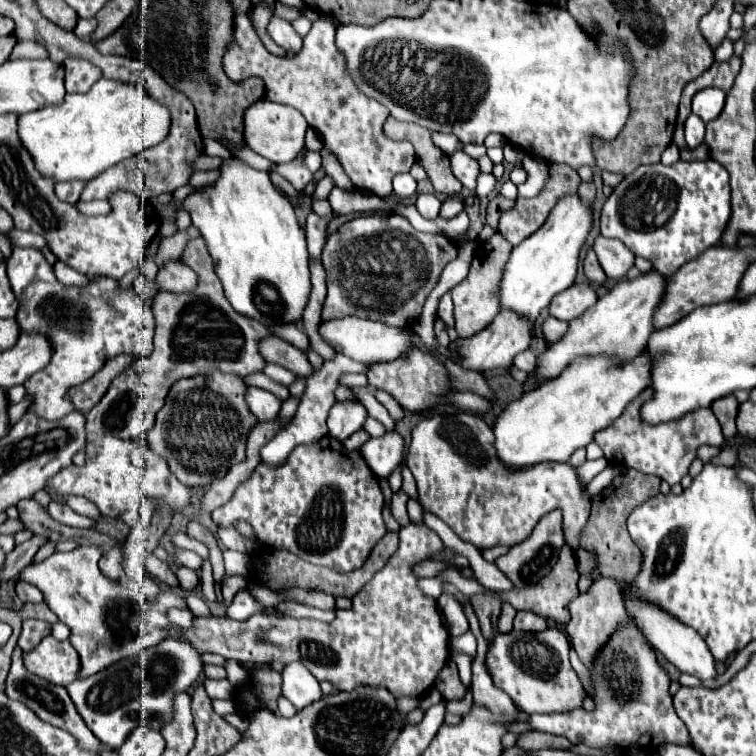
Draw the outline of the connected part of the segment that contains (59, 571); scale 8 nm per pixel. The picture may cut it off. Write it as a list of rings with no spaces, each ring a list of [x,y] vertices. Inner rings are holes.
[[[81,545],[67,553],[55,551],[41,563],[25,567],[21,573],[23,581],[37,585],[45,593],[45,603],[59,617],[59,621],[69,625],[69,641],[73,643],[81,661],[79,677],[99,673],[111,663],[137,655],[141,649],[163,641],[171,625],[165,611],[169,607],[185,605],[185,599],[171,591],[161,593],[155,603],[149,603],[141,593],[131,593],[117,581],[103,577],[97,567],[103,551],[105,549],[101,545]]]

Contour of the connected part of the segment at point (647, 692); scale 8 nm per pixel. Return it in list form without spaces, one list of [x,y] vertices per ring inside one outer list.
[[[629,615],[619,625],[617,633],[609,637],[609,645],[597,653],[597,665],[591,671],[591,687],[595,709],[573,709],[569,713],[555,715],[529,715],[527,723],[545,733],[561,735],[573,745],[583,743],[589,747],[615,747],[629,749],[637,747],[641,751],[655,751],[659,745],[693,745],[689,741],[689,731],[685,723],[677,717],[671,693],[669,693],[669,673],[657,661],[653,645],[639,633],[637,625]]]

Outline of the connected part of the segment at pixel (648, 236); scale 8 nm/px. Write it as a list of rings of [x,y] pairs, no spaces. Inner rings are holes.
[[[713,159],[707,161],[679,161],[671,167],[661,163],[657,165],[641,165],[631,175],[627,175],[611,193],[601,209],[601,235],[619,239],[639,257],[645,257],[653,263],[653,269],[661,275],[673,275],[681,265],[697,259],[703,251],[717,245],[729,215],[729,175],[727,171]]]

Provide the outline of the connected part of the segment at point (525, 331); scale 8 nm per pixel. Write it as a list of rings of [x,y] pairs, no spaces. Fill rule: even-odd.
[[[499,313],[485,329],[475,333],[469,339],[459,339],[457,343],[449,343],[451,359],[461,365],[465,371],[475,371],[475,373],[485,373],[491,369],[507,369],[513,363],[513,357],[525,349],[529,349],[529,339],[531,339],[531,329],[533,323],[527,319],[517,317],[515,313]]]

